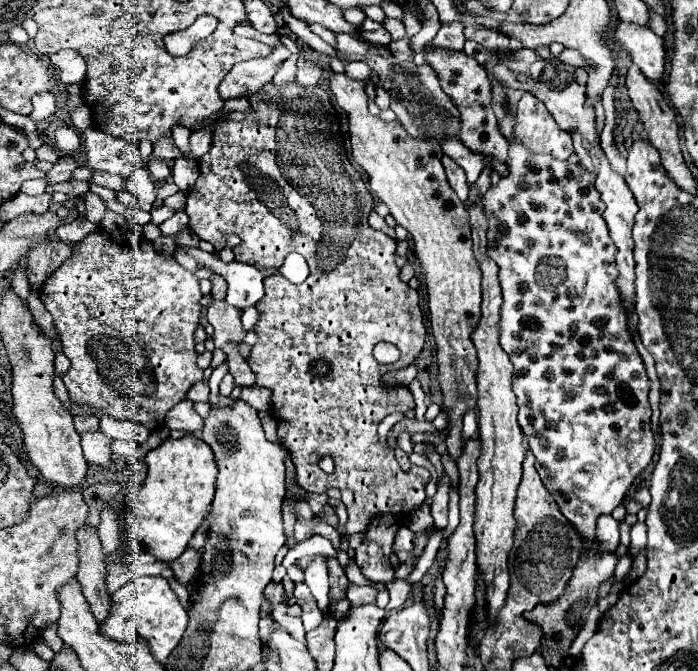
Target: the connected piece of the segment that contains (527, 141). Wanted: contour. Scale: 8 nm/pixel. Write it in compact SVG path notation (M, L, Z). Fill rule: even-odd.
M530 92L518 102L514 136L534 154L550 154L556 160L568 160L574 154L574 146L568 132L560 132L546 106Z

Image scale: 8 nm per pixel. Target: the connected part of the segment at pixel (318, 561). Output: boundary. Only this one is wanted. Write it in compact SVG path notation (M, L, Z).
M316 556L314 564L310 564L310 570L304 572L306 574L306 584L312 592L312 596L318 602L318 608L322 610L324 618L328 618L328 566L326 566L326 558L324 556Z

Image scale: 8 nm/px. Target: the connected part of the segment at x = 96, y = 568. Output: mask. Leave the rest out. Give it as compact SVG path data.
M82 526L76 538L78 538L78 558L80 558L80 570L76 580L80 582L82 594L86 596L86 602L90 604L90 612L94 614L96 622L102 624L110 616L112 602L104 586L106 566L102 560L98 536L96 536L96 530Z

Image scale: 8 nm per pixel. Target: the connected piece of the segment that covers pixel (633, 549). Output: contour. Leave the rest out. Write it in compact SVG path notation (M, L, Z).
M636 522L632 528L630 528L630 546L628 546L628 556L630 560L634 562L634 558L638 556L640 550L644 550L646 546L646 524L642 522Z

